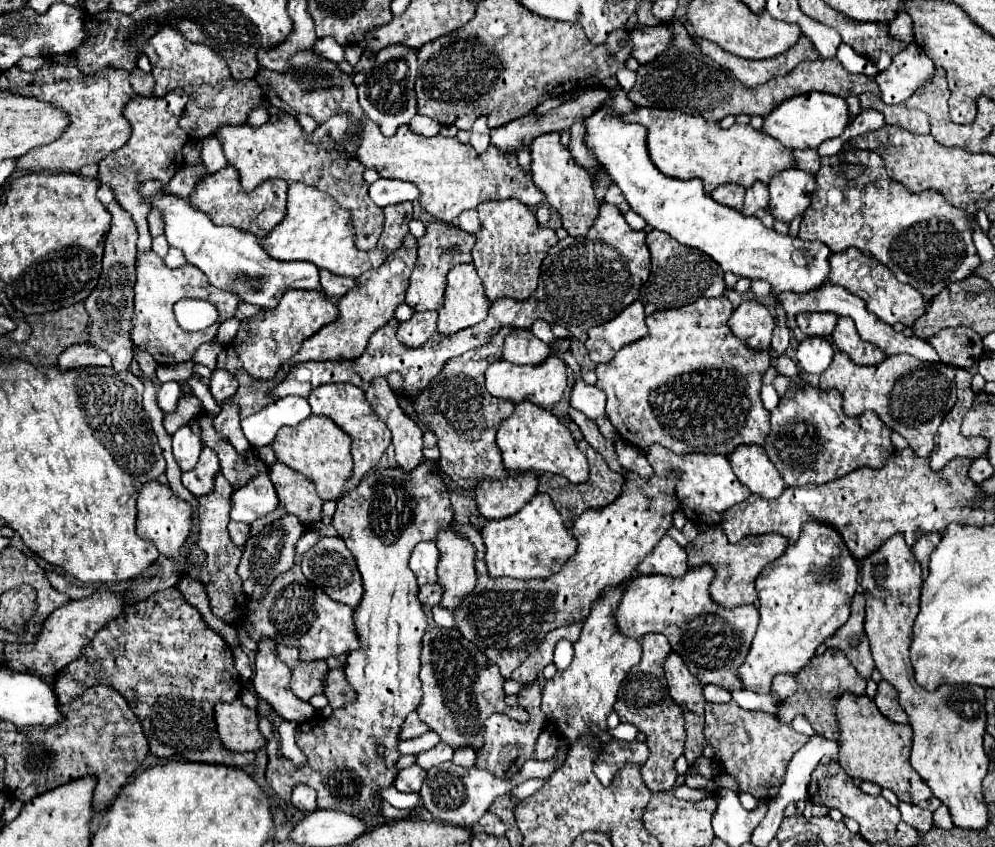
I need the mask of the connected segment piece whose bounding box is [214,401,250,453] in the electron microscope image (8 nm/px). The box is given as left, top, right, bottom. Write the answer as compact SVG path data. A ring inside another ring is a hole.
M228 401L222 405L222 411L214 419L214 427L224 439L228 439L236 447L238 453L246 453L250 449L250 443L240 427L240 407L236 401Z

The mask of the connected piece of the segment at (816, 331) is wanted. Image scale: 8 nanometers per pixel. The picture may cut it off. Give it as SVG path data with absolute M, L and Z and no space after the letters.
M803 312L796 316L799 329L806 331L806 335L818 335L818 337L832 335L836 321L838 315L834 313Z

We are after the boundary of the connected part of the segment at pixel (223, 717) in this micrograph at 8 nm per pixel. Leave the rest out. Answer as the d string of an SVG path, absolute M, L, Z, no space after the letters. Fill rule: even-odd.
M240 699L216 705L216 725L224 747L230 751L258 751L266 745L258 731L256 711L244 707Z

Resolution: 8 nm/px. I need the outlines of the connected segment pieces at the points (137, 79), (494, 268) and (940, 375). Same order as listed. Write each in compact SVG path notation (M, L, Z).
M134 67L130 71L130 83L132 83L132 89L134 89L136 95L142 95L142 97L154 95L154 77L152 77L152 73L144 73L138 67Z
M516 199L488 201L480 203L476 209L480 215L480 231L476 233L472 259L484 283L486 297L490 301L496 301L500 297L512 297L518 301L528 299L536 291L540 265L548 249L558 241L556 233L550 227L538 225L532 209Z
M842 351L834 355L830 367L820 375L820 389L838 389L844 397L844 413L862 415L864 411L876 411L878 417L896 433L908 439L918 457L930 457L934 449L934 435L944 415L956 403L954 367L924 363L910 355L890 355L878 365L856 365Z

